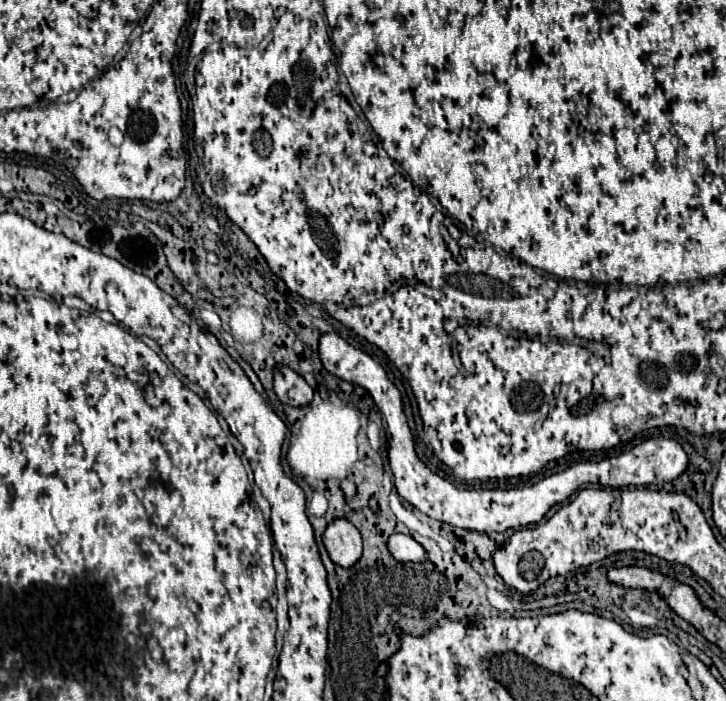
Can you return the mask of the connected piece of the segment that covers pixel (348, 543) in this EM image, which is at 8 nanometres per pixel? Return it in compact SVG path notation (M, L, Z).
M333 520L325 534L323 544L331 556L331 560L343 568L351 568L363 552L363 540L359 530L349 520Z

